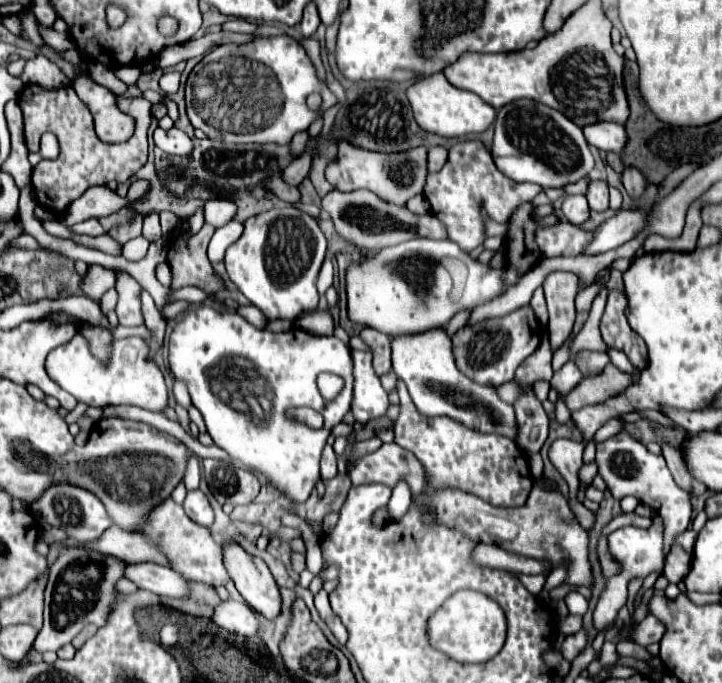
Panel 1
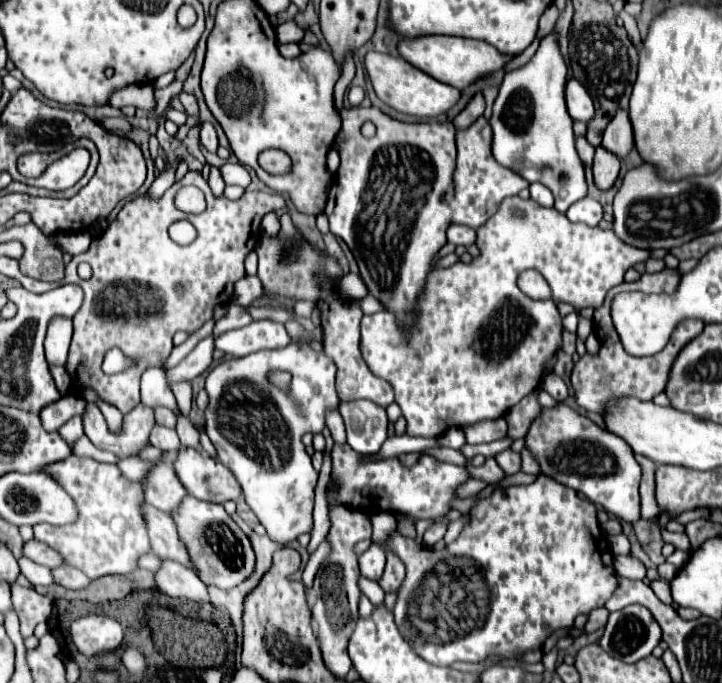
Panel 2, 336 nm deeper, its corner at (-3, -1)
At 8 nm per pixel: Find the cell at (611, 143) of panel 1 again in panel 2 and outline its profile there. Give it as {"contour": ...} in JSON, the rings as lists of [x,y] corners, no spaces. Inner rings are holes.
{"contour":[[[569,77],[567,83],[565,83],[565,99],[567,99],[565,103],[569,107],[569,115],[573,119],[579,119],[579,121],[587,123],[591,119],[591,115],[595,113],[591,97],[587,95],[585,87],[573,77]]]}

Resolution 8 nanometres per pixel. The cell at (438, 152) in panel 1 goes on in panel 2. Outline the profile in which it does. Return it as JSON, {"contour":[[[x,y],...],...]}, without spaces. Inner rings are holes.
{"contour":[[[475,93],[475,97],[467,103],[467,107],[455,117],[455,127],[469,127],[477,117],[483,115],[483,109],[485,109],[485,99],[483,99],[483,93]]]}

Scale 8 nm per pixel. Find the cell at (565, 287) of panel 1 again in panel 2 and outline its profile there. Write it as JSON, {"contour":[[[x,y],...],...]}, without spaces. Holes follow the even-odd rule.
{"contour":[[[537,389],[523,397],[519,405],[511,407],[505,415],[507,419],[507,437],[509,439],[521,439],[527,433],[527,427],[531,425],[531,421],[535,419],[535,415],[539,415],[541,407],[537,403]]]}

